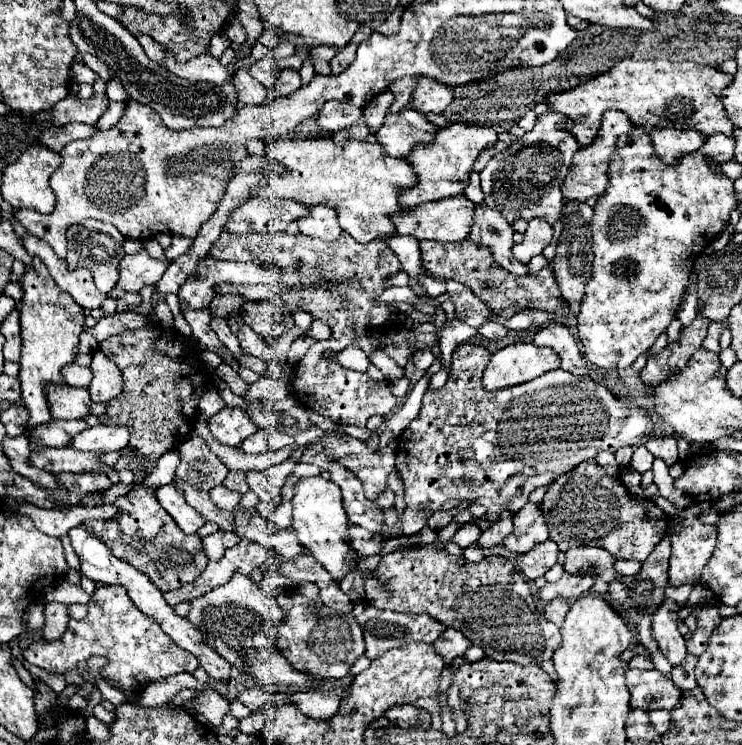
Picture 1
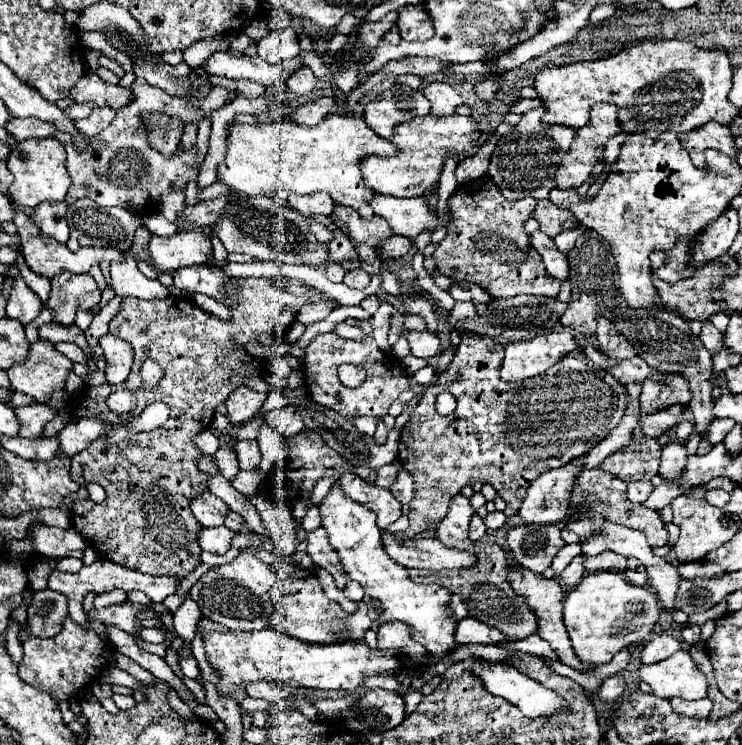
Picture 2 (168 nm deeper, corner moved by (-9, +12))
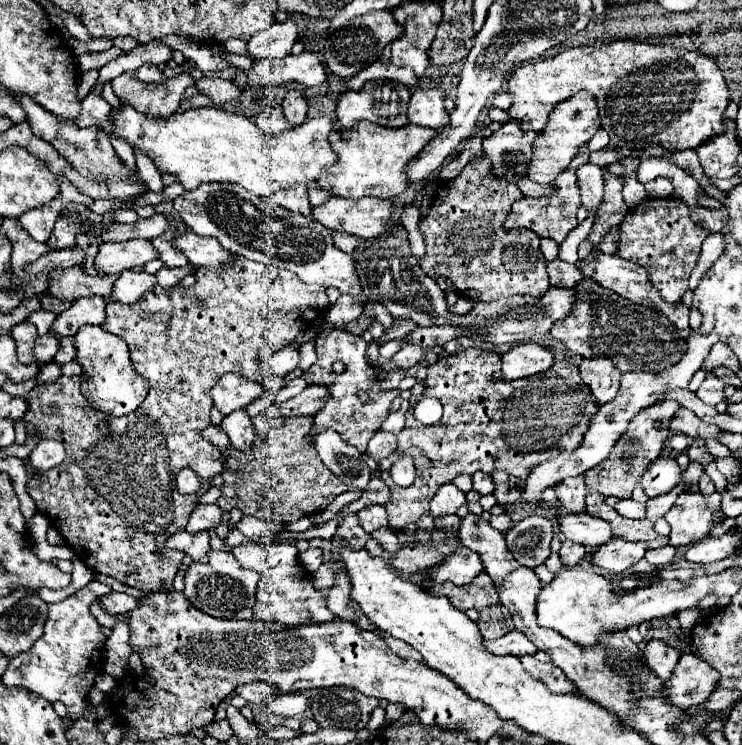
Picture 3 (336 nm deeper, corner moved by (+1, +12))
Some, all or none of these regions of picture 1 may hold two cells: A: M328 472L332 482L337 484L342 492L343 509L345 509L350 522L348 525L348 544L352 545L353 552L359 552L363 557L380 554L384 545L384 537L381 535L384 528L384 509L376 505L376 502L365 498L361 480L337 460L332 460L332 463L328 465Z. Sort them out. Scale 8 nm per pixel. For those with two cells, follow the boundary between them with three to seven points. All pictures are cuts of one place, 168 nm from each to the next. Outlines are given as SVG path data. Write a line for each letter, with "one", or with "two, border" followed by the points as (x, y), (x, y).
A: two, border (350, 523), (365, 529), (380, 533)

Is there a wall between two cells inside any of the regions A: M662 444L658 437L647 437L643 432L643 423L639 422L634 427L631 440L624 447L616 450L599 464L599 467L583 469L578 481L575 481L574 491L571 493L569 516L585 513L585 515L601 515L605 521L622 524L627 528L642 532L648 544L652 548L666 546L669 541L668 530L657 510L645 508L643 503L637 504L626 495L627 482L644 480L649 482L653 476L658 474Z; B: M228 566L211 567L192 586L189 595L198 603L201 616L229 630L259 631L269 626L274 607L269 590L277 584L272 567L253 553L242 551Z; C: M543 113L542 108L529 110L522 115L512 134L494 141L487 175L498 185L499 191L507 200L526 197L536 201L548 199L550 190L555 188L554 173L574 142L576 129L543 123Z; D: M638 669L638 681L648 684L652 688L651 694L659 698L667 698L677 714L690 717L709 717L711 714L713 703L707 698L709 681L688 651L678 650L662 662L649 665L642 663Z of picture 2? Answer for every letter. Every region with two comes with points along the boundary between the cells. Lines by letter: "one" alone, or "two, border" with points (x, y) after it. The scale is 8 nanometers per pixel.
A: two, border (598, 467), (616, 475), (626, 483)
B: one
C: one
D: two, border (706, 697), (697, 700), (672, 697), (669, 700)

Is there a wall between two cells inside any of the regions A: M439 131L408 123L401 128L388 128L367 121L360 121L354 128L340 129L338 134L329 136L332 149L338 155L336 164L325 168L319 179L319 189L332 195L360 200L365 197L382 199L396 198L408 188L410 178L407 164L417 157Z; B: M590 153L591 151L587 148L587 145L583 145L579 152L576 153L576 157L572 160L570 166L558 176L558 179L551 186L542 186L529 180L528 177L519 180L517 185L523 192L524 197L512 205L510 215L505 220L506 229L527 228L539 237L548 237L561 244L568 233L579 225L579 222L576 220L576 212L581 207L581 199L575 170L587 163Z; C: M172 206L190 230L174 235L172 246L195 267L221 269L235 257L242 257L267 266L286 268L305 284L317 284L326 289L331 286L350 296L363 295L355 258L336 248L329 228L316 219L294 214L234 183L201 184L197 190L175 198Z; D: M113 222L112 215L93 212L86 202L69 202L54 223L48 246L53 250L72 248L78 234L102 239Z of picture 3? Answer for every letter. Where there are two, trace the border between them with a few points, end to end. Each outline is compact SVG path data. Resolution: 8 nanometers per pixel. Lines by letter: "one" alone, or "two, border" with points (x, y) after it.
A: one
B: two, border (552, 186), (555, 188), (555, 192), (550, 196), (524, 196)
C: two, border (190, 231), (199, 235), (211, 236), (225, 250), (230, 251), (235, 256)
D: one

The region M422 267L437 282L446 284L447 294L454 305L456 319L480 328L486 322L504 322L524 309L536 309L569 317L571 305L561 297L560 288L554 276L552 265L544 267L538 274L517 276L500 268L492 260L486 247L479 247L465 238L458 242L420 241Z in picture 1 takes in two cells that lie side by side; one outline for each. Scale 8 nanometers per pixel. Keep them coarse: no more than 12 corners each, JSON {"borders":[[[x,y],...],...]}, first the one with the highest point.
{"borders":[[[420,241],[422,267],[511,318],[569,317],[552,265],[517,276],[486,247]],[[444,277],[456,319],[480,328],[508,320],[476,292]]]}

